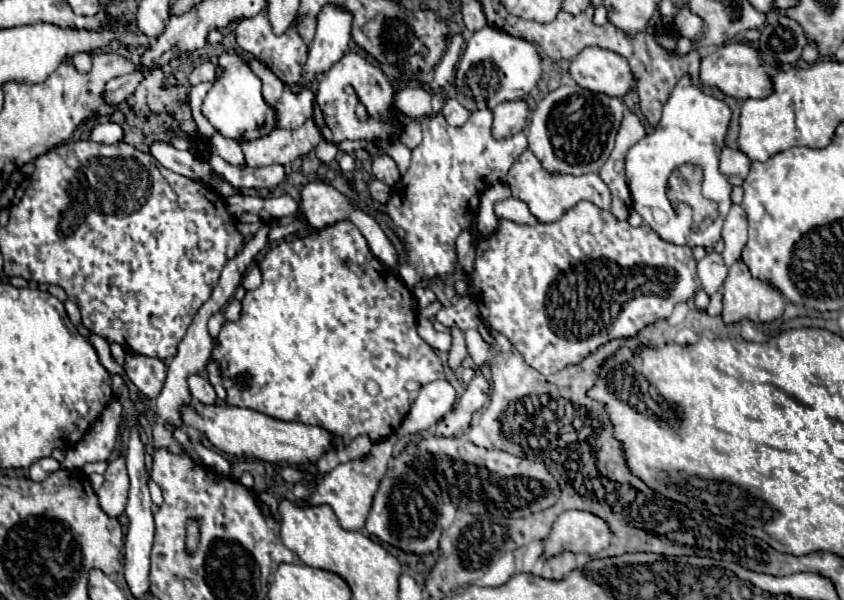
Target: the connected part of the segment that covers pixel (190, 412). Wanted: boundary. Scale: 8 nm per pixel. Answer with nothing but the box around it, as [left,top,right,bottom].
[180,402,332,464]

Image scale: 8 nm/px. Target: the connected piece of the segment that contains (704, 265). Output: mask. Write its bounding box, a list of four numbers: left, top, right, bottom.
[698,252,728,296]

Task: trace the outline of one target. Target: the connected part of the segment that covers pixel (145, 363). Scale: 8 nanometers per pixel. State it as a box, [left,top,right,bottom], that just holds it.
[124,352,168,402]

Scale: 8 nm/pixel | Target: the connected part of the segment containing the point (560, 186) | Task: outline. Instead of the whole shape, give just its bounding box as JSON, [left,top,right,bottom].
[506,150,610,222]

